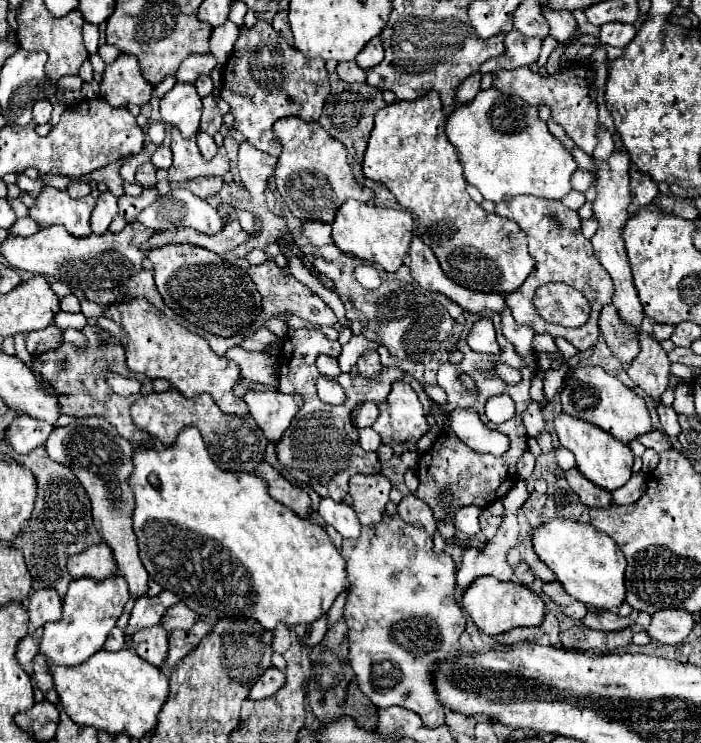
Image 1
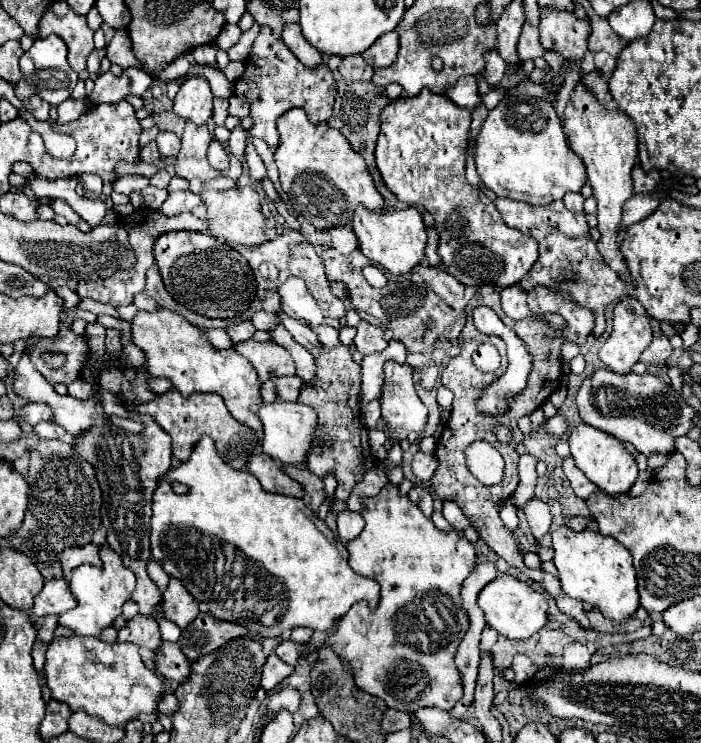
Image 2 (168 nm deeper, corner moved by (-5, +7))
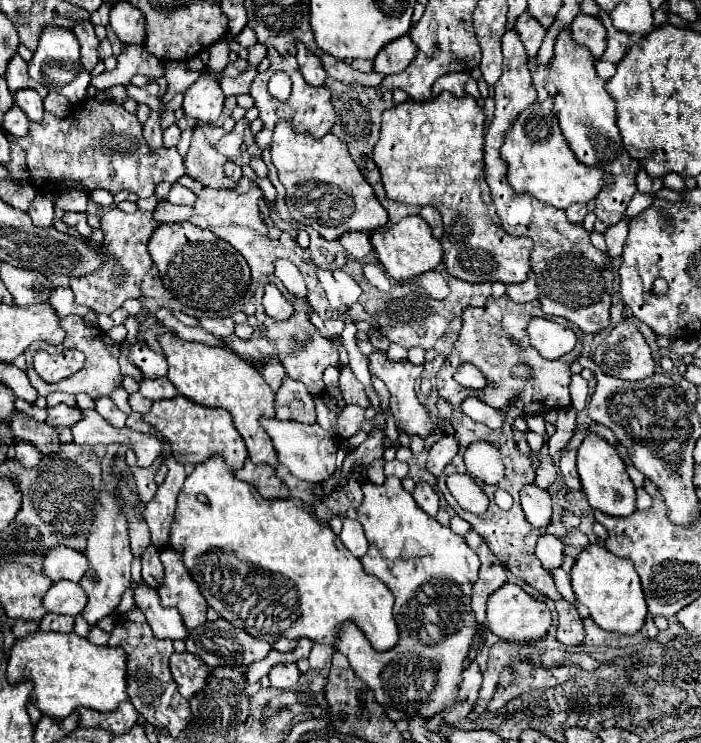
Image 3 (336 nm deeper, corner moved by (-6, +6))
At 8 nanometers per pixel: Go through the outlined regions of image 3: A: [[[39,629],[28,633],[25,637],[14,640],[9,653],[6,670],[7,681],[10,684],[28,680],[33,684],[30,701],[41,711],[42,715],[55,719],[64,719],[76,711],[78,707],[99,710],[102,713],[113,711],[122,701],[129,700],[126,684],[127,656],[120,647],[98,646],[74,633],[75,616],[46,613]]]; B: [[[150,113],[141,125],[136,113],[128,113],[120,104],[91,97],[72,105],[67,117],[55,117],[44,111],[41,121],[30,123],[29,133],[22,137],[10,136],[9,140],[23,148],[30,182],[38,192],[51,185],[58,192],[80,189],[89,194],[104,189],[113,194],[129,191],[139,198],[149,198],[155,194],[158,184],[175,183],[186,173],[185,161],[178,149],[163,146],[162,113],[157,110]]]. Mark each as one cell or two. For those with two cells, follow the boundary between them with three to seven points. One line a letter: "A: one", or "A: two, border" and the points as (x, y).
A: two, border (39, 629), (66, 633), (73, 632)
B: two, border (142, 125), (142, 137), (145, 142), (152, 148), (162, 146)

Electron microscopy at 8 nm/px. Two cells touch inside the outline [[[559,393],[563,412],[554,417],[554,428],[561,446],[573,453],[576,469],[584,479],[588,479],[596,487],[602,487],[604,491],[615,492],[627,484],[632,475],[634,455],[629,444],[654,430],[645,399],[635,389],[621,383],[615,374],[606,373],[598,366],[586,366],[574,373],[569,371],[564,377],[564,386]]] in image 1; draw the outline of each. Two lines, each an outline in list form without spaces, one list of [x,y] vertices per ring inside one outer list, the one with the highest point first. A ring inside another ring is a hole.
[[[586,366],[574,373],[569,371],[559,393],[563,412],[599,427],[621,443],[631,444],[640,436],[654,430],[645,399],[635,389],[621,383],[615,374],[606,373],[601,367]]]
[[[565,412],[556,414],[554,425],[561,446],[573,453],[576,469],[584,479],[609,492],[615,492],[629,482],[632,475],[631,466],[634,463],[634,455],[629,444],[621,443],[599,427],[594,427],[591,423],[576,419]]]

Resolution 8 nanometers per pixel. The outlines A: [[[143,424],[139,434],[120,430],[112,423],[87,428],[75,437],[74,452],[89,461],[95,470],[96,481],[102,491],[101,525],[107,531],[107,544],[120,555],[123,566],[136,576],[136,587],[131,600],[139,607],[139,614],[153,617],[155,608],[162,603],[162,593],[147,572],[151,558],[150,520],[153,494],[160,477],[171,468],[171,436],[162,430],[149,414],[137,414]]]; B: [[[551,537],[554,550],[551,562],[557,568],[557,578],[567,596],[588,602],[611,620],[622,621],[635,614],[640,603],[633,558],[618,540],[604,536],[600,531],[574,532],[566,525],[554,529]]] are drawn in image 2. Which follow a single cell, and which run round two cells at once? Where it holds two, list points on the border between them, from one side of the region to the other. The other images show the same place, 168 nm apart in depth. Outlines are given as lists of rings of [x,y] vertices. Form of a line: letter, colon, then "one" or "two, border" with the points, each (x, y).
A: one
B: one

